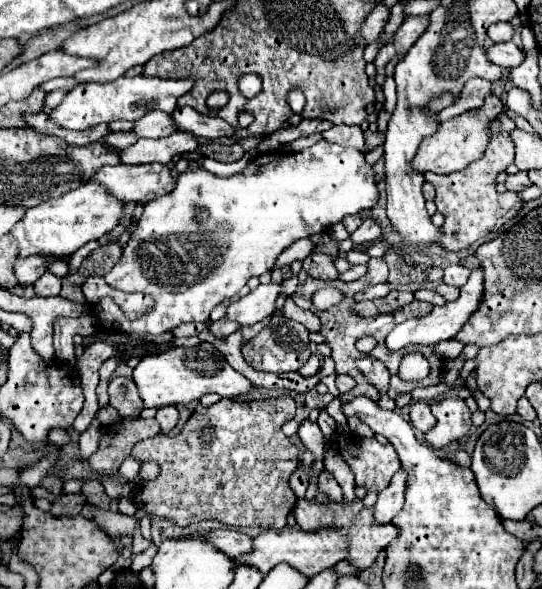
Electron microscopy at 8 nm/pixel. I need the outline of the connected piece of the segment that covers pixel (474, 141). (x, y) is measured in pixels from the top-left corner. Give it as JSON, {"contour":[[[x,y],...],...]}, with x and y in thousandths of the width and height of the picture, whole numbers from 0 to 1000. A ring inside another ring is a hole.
{"contour":[[[906,160],[895,166],[895,177],[880,187],[876,197],[869,190],[858,190],[851,197],[839,197],[839,200],[810,211],[806,224],[777,241],[777,248],[762,268],[758,285],[766,285],[777,295],[784,295],[784,292],[832,295],[832,292],[854,289],[862,278],[884,272],[899,251],[899,241],[902,241],[899,214],[906,204],[913,204],[924,194],[924,187],[928,187],[924,170],[913,160]]]}

